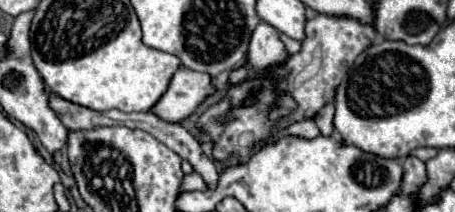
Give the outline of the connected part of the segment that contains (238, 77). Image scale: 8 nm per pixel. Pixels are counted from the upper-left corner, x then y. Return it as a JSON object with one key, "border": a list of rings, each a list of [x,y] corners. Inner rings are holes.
{"border":[[[261,21],[251,35],[247,65],[233,71],[229,83],[241,83],[243,79],[263,75],[263,69],[267,69],[275,63],[283,63],[287,59],[287,55],[289,53],[285,51],[283,43],[279,41],[279,31],[273,25]]]}

